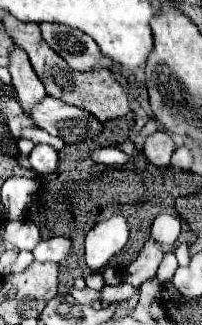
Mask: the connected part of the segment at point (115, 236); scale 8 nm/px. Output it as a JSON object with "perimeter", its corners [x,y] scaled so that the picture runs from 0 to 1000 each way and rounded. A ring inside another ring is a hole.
{"perimeter":[[[594,668],[495,680],[426,723],[426,809],[455,834],[495,834],[535,815],[545,791],[594,778],[634,742],[634,692]]]}

